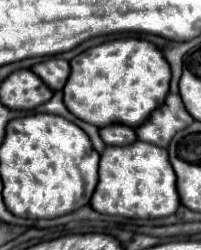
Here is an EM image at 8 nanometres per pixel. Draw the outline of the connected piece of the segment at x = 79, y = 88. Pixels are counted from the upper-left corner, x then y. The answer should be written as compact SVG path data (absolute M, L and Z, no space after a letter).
M123 38L123 40L113 40L113 42L103 42L99 46L93 46L85 50L83 54L75 56L71 60L71 76L63 88L65 94L65 106L67 110L77 116L83 122L89 122L97 128L109 126L109 124L125 124L125 126L139 126L145 122L145 118L161 106L165 96L169 94L169 80L171 80L171 70L163 54L157 50L147 40L137 40L137 38Z

